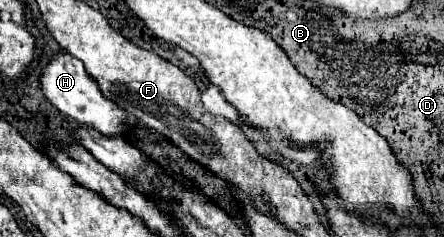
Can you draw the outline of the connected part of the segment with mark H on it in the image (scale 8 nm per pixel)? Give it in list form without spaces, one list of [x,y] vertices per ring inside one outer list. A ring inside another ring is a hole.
[[[59,52],[57,56],[53,56],[49,60],[49,64],[43,68],[43,72],[39,76],[39,88],[41,88],[43,96],[63,116],[69,116],[83,126],[91,126],[91,128],[99,130],[101,134],[125,134],[133,128],[133,122],[129,120],[127,112],[119,110],[119,106],[115,106],[111,100],[103,98],[103,94],[99,94],[99,86],[95,86],[95,82],[91,82],[91,78],[87,78],[83,62],[79,62],[77,58],[73,58],[67,52]]]

